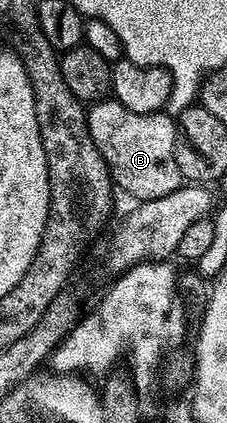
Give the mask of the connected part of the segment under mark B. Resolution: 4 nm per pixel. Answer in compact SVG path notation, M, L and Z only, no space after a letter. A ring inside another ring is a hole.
M103 99L86 109L86 122L92 143L96 143L110 169L111 182L131 193L135 202L160 199L182 188L184 180L176 165L176 143L180 136L175 118L169 112L137 113L128 111L119 101Z

